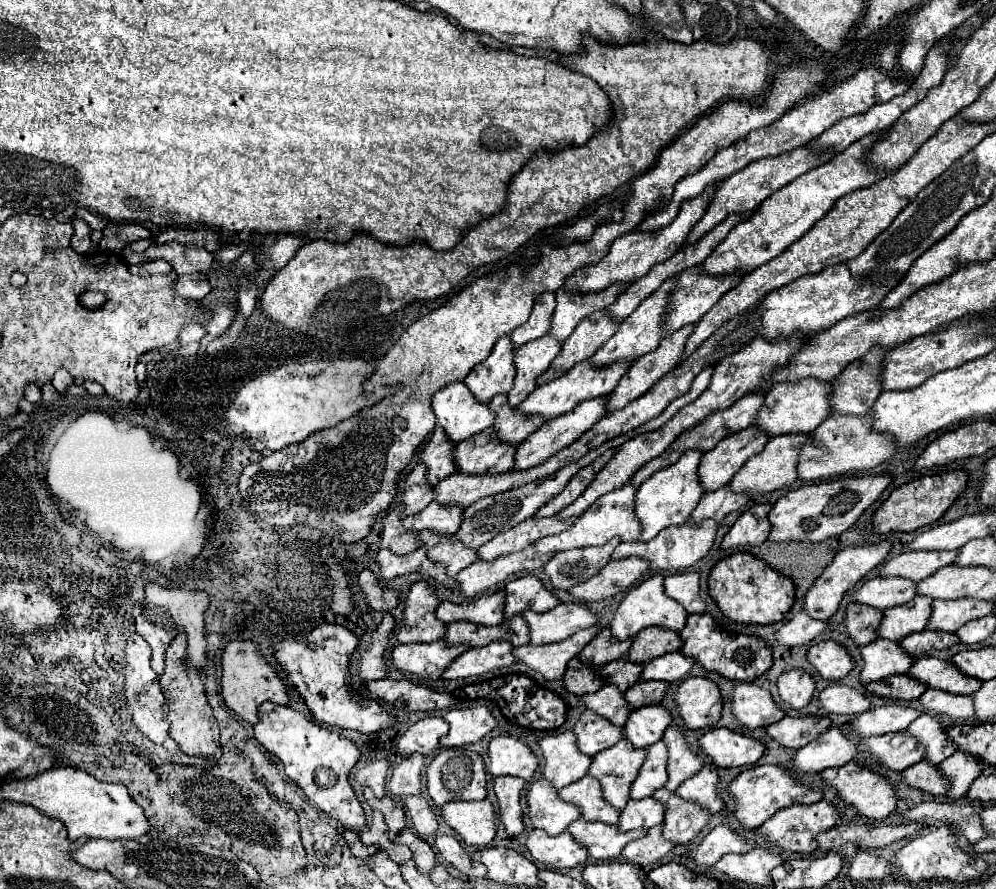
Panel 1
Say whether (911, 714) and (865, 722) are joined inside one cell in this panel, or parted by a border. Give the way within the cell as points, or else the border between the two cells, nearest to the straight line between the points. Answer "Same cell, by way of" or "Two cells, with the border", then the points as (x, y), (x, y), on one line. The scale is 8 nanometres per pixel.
Same cell, by way of (888, 726)

